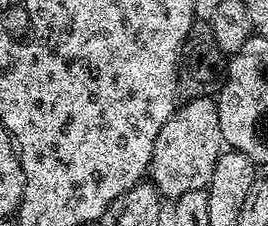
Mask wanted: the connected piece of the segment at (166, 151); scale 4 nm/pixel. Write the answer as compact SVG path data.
M208 96L179 103L168 122L160 126L160 134L156 134L149 179L163 198L177 198L192 190L205 190L210 187L212 170L216 170L216 162L223 150L217 103Z

